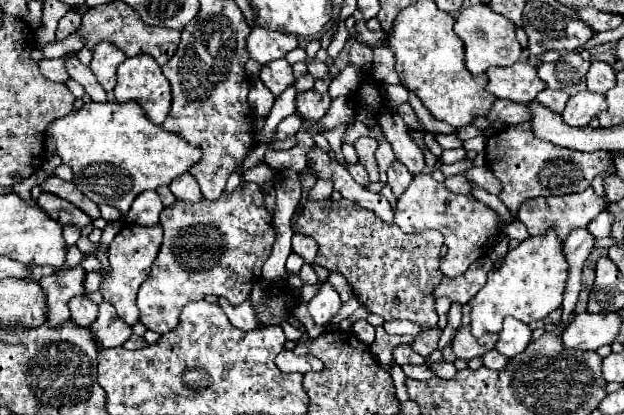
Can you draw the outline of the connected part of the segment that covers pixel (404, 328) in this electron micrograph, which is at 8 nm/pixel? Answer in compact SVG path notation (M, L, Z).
M387 321L383 323L383 329L391 335L419 335L419 327L411 321Z

